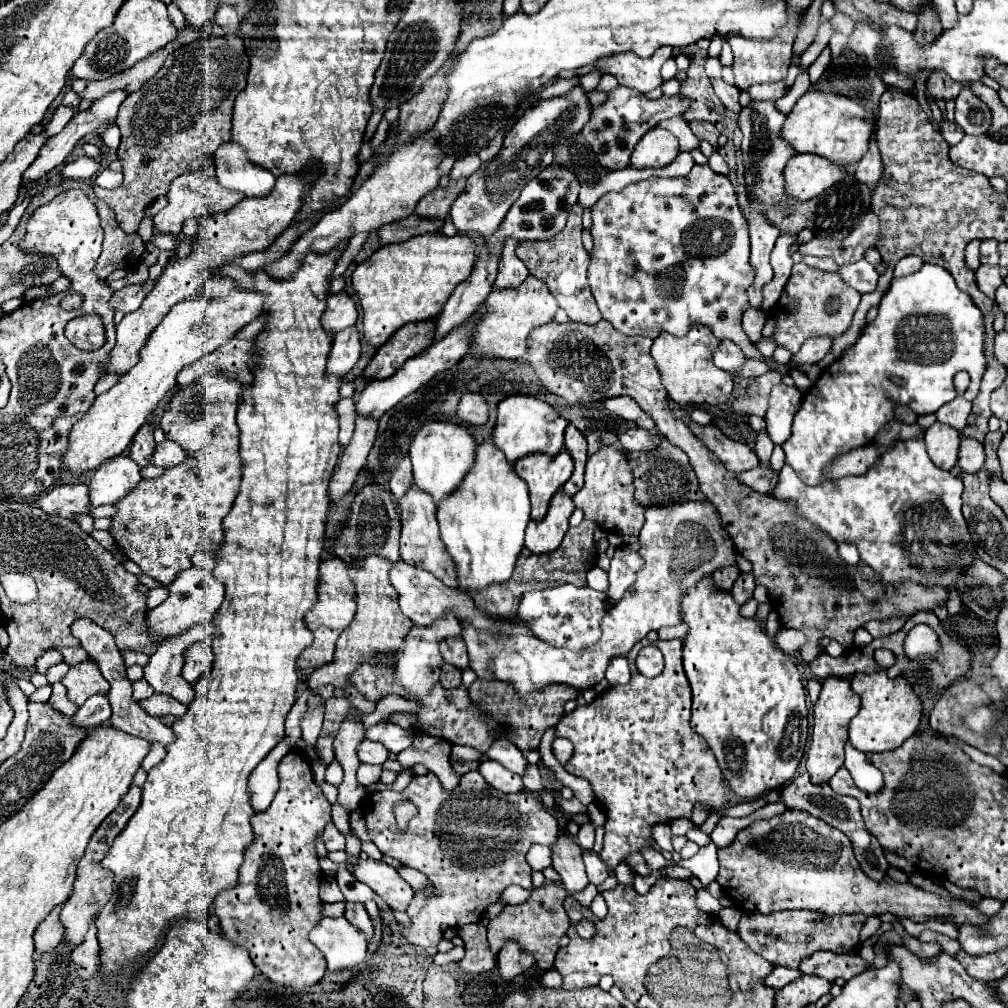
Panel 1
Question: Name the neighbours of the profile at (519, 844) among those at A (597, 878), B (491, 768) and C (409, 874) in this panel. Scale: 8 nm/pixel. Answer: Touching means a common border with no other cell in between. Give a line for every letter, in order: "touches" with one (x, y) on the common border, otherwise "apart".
A: apart
B: touches (495, 788)
C: touches (417, 870)

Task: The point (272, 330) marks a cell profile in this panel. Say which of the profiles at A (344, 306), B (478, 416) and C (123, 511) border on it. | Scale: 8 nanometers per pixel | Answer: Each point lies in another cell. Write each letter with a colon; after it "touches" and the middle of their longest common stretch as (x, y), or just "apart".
A: touches (321, 318)
B: apart
C: touches (241, 471)

